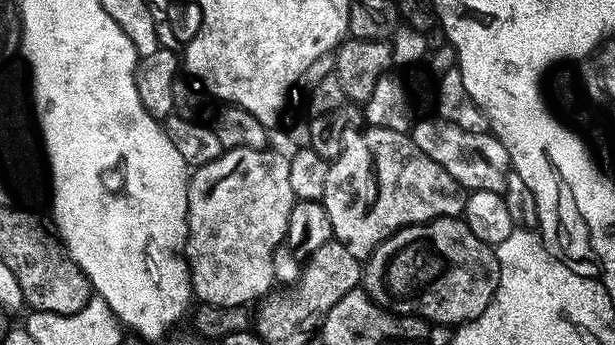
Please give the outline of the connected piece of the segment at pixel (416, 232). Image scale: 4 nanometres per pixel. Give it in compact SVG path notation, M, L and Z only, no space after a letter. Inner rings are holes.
M460 217L436 218L417 226L404 226L372 254L363 266L363 289L374 302L395 314L418 314L430 324L454 328L477 318L497 291L501 265L494 247L488 246Z

